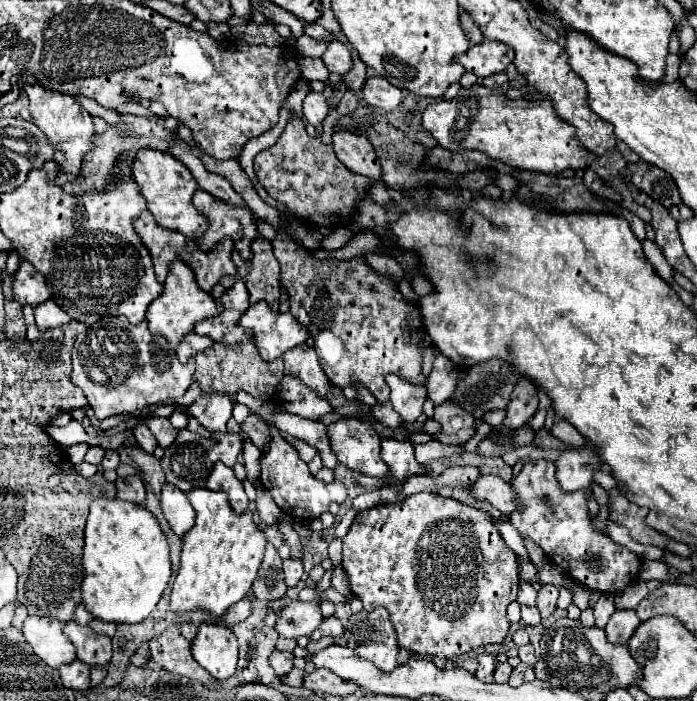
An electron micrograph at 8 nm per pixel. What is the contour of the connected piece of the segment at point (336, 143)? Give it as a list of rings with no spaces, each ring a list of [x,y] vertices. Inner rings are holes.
[[[337,130],[333,134],[333,148],[337,158],[355,174],[367,176],[371,180],[381,178],[381,162],[373,154],[373,146],[361,138],[361,134],[349,134],[347,130]]]

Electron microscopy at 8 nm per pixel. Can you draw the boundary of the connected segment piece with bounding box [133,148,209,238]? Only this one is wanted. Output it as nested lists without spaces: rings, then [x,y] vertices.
[[[151,148],[139,150],[135,156],[135,162],[133,162],[133,178],[137,180],[139,190],[147,200],[147,210],[153,212],[155,220],[161,226],[177,230],[177,232],[185,234],[187,238],[199,238],[207,230],[207,226],[209,226],[207,222],[181,222],[181,216],[183,216],[181,212],[183,210],[189,212],[189,208],[193,208],[191,198],[199,186],[197,186],[197,180],[193,178],[193,174],[189,172],[189,168],[183,162],[179,162],[177,158],[173,158],[169,152],[157,152]]]

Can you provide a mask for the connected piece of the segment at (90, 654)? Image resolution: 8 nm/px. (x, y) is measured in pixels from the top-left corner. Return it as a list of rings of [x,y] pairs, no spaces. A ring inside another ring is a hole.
[[[75,620],[65,622],[65,634],[77,648],[77,658],[95,666],[107,666],[111,660],[111,638],[101,636],[89,626],[81,626]]]

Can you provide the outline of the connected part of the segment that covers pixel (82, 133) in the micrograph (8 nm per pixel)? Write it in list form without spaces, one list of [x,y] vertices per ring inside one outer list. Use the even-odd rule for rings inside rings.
[[[35,84],[35,86],[27,86],[25,88],[27,96],[29,96],[29,110],[31,116],[35,120],[35,124],[41,128],[41,132],[45,132],[45,136],[49,138],[49,142],[53,142],[53,146],[63,152],[65,160],[61,162],[61,172],[57,178],[57,184],[65,184],[65,182],[73,182],[81,170],[81,164],[85,160],[85,156],[89,154],[89,150],[93,150],[93,134],[95,134],[95,126],[93,126],[93,118],[87,110],[81,108],[81,104],[75,100],[75,96],[63,94],[63,92],[51,92],[45,90],[43,86]]]

